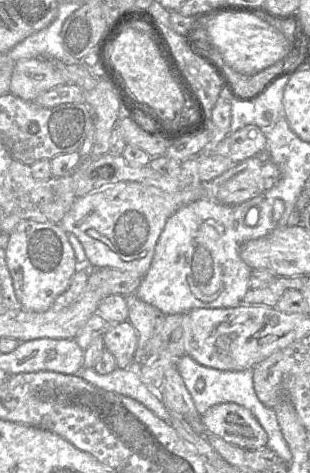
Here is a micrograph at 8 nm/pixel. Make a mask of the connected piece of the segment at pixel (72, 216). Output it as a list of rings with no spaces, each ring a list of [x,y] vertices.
[[[256,167],[246,168],[223,184],[195,183],[176,192],[165,192],[139,182],[121,181],[76,198],[60,226],[79,240],[93,269],[117,269],[143,278],[150,268],[156,243],[168,218],[180,208],[198,200],[239,205],[261,193]]]

